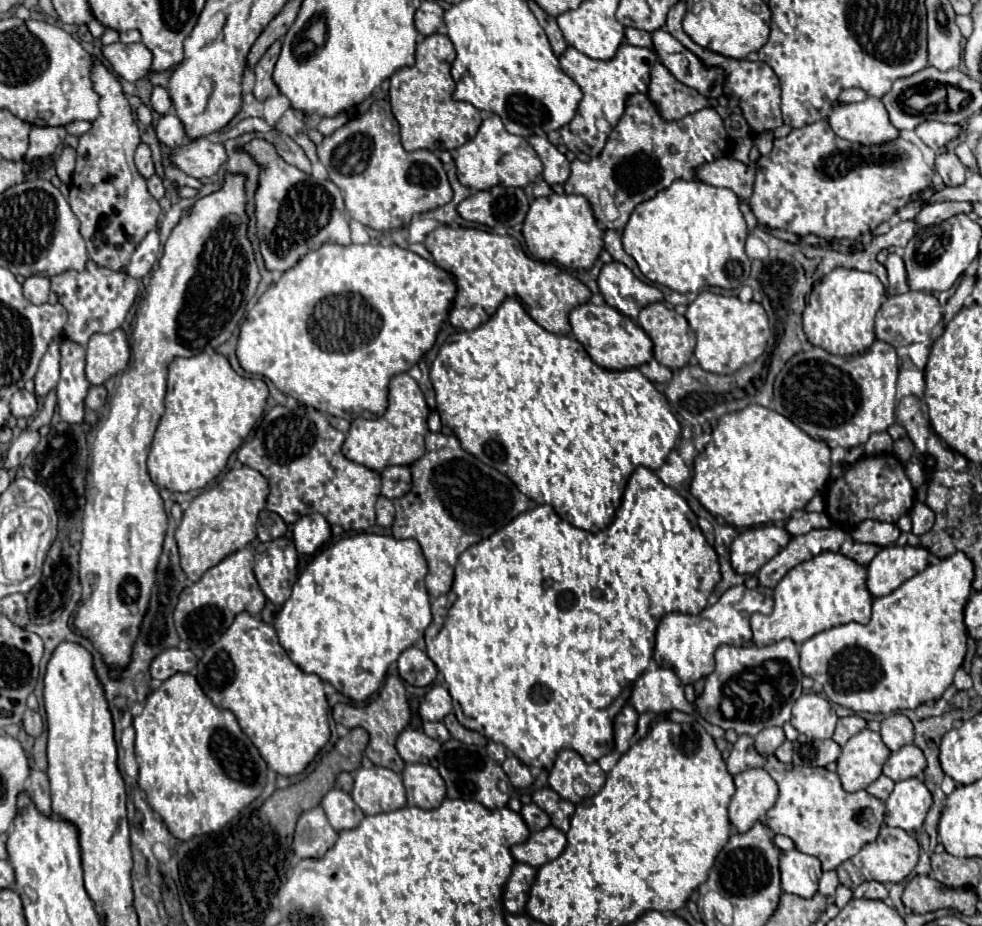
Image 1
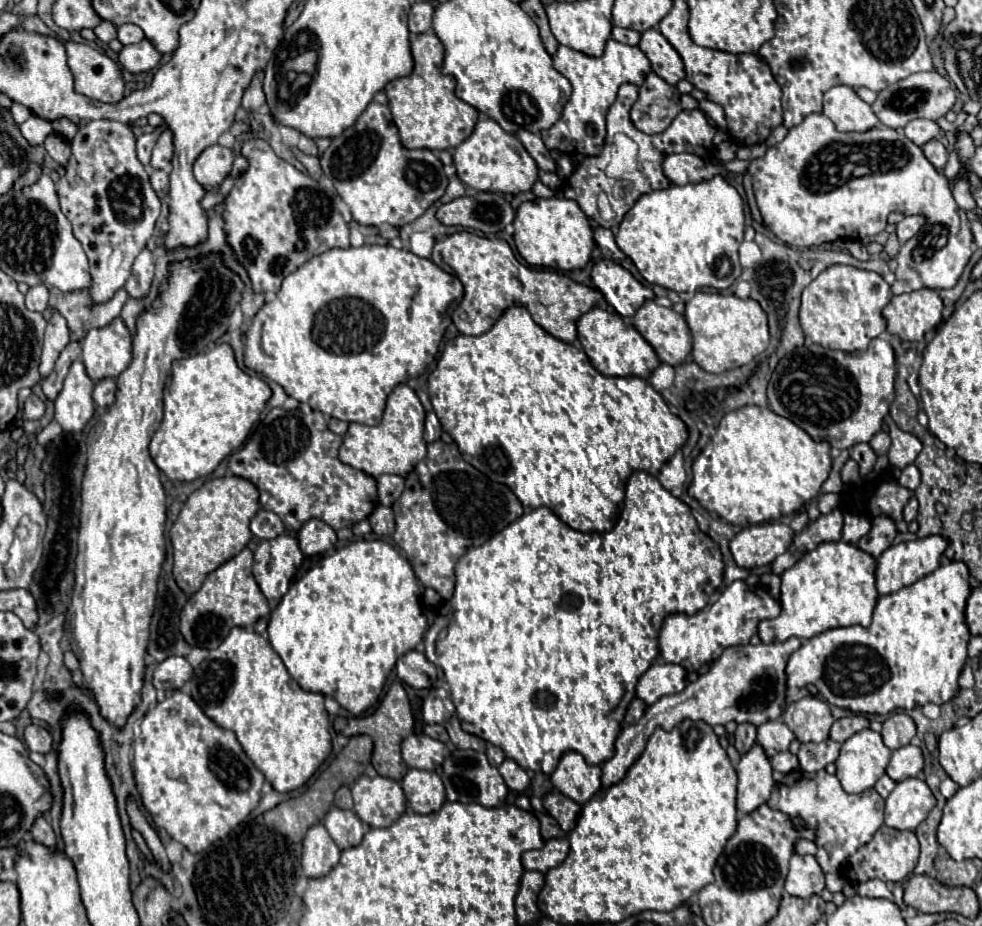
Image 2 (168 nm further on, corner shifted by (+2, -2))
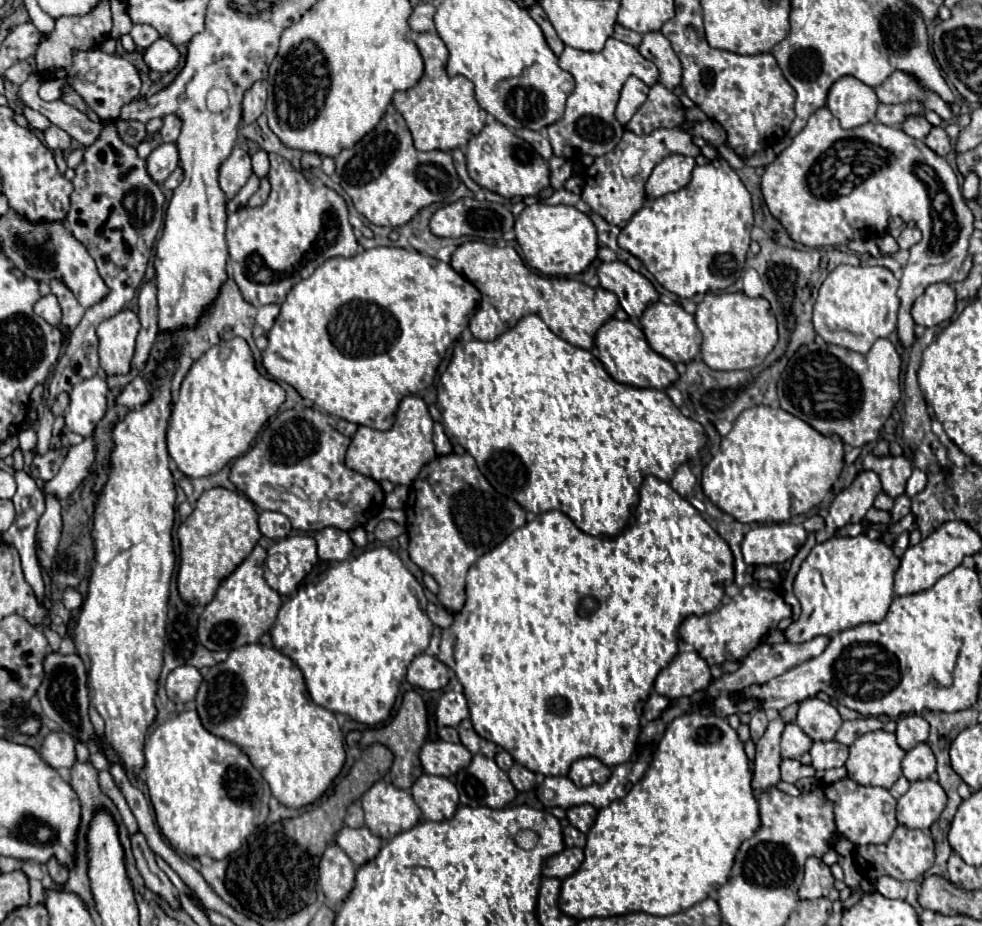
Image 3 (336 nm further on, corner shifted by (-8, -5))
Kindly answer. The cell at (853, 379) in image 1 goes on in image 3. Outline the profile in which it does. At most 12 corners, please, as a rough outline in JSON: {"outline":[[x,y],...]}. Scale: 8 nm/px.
{"outline":[[816,339],[780,407],[842,443],[874,443],[900,399],[900,355]]}

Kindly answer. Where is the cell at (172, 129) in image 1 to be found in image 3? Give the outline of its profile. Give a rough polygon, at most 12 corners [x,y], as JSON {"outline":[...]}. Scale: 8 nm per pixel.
{"outline":[[174,143],[156,147],[148,161],[148,173],[162,183],[178,167]]}

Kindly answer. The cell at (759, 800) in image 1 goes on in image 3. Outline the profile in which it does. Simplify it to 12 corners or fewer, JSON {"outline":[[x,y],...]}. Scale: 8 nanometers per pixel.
{"outline":[[780,717],[756,743],[752,789],[780,781]]}

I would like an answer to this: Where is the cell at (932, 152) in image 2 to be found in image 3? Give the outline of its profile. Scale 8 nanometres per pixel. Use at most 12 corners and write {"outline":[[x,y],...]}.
{"outline":[[934,127],[924,143],[946,157],[952,143],[942,127]]}

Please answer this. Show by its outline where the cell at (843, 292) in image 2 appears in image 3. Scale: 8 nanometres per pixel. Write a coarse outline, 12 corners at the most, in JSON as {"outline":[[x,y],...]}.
{"outline":[[838,265],[814,329],[868,353],[896,331],[900,281],[886,267]]}

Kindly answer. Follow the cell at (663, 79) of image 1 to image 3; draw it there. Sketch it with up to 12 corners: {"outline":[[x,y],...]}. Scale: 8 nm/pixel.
{"outline":[[662,83],[626,129],[636,135],[678,127],[686,119],[680,99]]}

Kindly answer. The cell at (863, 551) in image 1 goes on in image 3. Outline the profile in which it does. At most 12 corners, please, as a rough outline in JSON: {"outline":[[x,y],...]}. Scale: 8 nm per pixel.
{"outline":[[906,495],[894,499],[890,511],[892,523],[898,523],[910,513],[910,499]]}

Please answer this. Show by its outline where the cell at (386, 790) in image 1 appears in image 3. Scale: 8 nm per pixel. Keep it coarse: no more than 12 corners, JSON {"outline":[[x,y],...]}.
{"outline":[[388,781],[360,801],[384,841],[420,821],[412,795]]}

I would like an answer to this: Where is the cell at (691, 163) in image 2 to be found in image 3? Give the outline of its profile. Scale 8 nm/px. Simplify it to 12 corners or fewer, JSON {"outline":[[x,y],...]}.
{"outline":[[668,155],[646,183],[650,199],[678,191],[692,179],[696,161]]}

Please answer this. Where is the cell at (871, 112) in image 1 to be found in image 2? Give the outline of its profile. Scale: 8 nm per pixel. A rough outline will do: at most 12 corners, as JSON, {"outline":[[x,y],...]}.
{"outline":[[856,90],[826,92],[824,114],[842,132],[878,124]]}

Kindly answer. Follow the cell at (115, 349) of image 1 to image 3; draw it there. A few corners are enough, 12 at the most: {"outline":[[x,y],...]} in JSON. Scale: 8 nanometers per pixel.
{"outline":[[120,311],[98,327],[100,369],[128,375],[138,315]]}

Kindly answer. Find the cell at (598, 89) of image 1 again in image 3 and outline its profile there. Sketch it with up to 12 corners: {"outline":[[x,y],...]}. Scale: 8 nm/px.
{"outline":[[614,37],[600,53],[566,47],[576,87],[548,127],[554,155],[606,155],[624,133],[624,81],[658,67]]}

